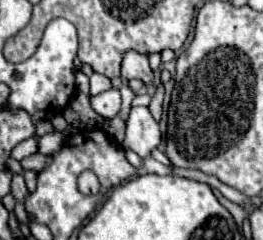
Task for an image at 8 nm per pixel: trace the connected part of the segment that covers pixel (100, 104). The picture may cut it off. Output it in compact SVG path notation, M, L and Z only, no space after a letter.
M111 88L103 94L97 94L97 96L91 96L91 108L103 116L103 118L113 118L119 110L121 110L121 96L119 96L119 90Z

